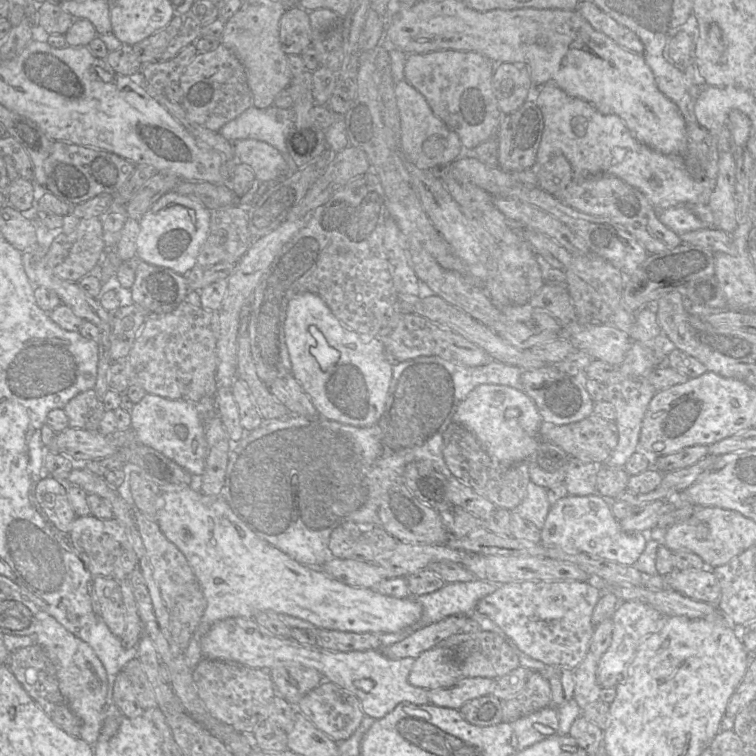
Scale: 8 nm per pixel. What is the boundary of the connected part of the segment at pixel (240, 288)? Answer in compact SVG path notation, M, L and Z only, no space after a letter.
M308 218L285 221L274 232L254 239L249 249L236 263L232 274L226 279L228 287L221 308L218 310L220 330L216 345L217 368L215 373L217 388L231 388L237 378L238 339L248 328L254 291L261 277L281 248L289 242L307 223Z

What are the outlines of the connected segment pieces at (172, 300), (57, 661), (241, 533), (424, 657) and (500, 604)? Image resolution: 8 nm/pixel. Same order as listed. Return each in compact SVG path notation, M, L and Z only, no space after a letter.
M137 259L136 277L130 289L133 303L148 315L173 311L190 292L183 275Z
M44 611L37 614L34 640L46 651L55 666L59 690L70 711L79 720L79 737L94 745L98 742L107 708L108 679L105 668L87 643Z
M193 487L162 493L162 507L157 512L157 523L166 538L186 557L206 601L201 622L185 650L190 668L194 668L204 658L200 647L201 638L213 624L230 617L253 619L260 612L273 611L308 621L319 629L378 635L399 632L417 624L422 618L422 605L414 598L394 598L370 588L352 587L328 576L319 567L298 563L260 539L236 516L221 495L204 495Z
M442 646L421 653L414 661L408 682L426 690L449 687L462 677L451 652Z
M571 580L510 582L481 599L476 610L487 616L529 657L548 666L574 670L589 650L595 628L592 614L603 592L588 582Z

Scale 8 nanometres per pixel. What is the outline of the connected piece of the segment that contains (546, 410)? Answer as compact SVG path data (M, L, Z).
M553 366L546 369L524 370L520 377L523 392L535 404L543 424L566 425L593 415L594 403L586 391L583 378L562 373Z

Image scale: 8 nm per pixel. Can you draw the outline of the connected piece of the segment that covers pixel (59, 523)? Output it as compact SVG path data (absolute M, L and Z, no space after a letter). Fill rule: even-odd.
M47 476L37 483L35 497L56 528L69 533L76 514L68 500L67 488L53 477Z

